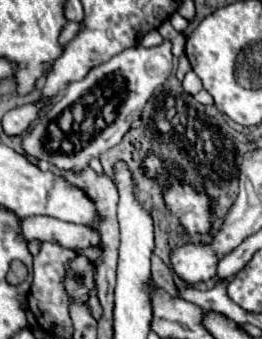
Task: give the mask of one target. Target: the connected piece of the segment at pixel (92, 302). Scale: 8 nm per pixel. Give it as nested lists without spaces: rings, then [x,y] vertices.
[[[94,288],[94,290],[90,290],[90,296],[88,296],[88,300],[86,300],[86,306],[88,306],[90,314],[92,314],[96,320],[100,320],[100,316],[102,316],[102,306],[100,306],[100,302],[98,302],[96,288]]]

